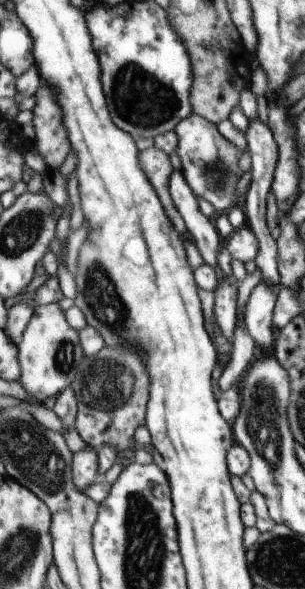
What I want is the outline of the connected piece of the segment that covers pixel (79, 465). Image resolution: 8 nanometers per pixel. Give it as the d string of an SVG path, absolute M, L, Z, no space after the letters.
M90 445L75 453L73 479L75 485L82 491L88 491L92 485L105 481L101 473L99 453Z

